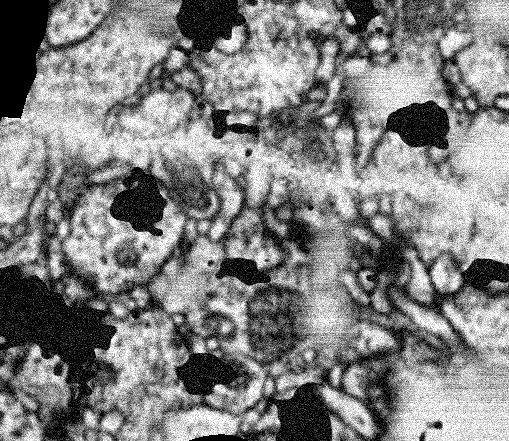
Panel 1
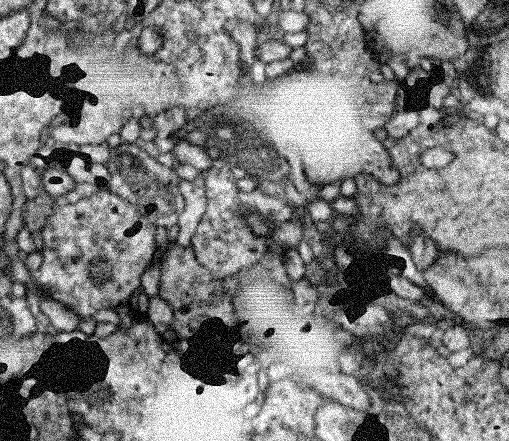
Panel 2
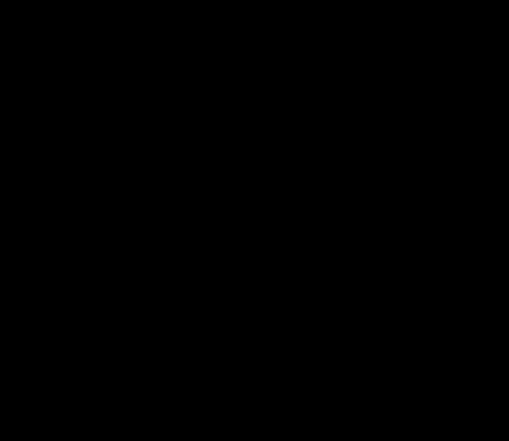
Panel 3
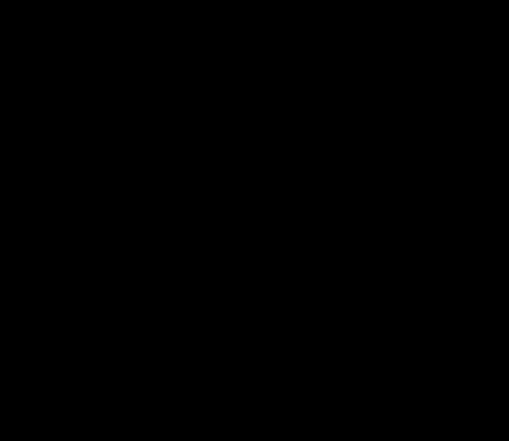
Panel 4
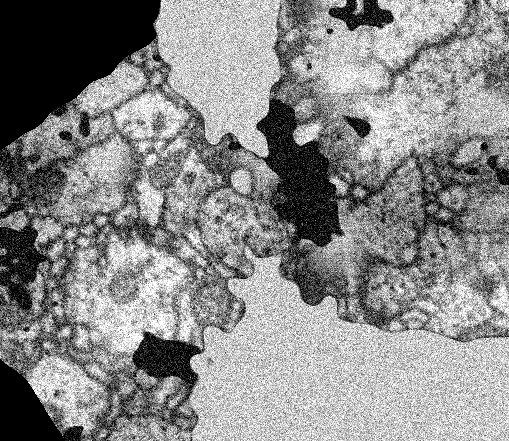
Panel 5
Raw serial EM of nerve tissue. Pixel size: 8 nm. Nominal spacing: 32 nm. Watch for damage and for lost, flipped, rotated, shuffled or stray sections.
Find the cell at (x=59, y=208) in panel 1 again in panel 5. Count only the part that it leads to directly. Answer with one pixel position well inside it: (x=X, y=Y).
(x=80, y=341)

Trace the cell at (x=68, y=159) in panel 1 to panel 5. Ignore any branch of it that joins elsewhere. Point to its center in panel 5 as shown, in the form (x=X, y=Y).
(x=126, y=386)

